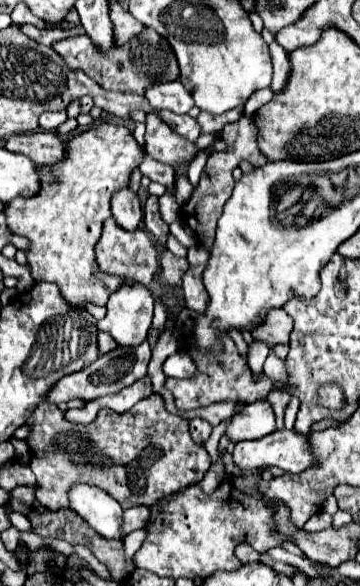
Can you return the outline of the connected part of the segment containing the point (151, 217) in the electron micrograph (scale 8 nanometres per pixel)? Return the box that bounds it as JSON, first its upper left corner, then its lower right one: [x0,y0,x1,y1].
[144,196,168,244]

